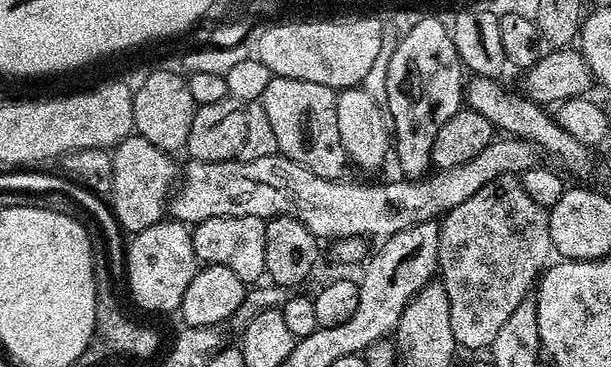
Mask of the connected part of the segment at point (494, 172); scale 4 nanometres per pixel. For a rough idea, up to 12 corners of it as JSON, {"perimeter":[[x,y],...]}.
{"perimeter":[[530,142],[415,180],[314,176],[283,153],[189,161],[177,222],[284,214],[318,239],[383,240],[431,222],[503,174]]}

